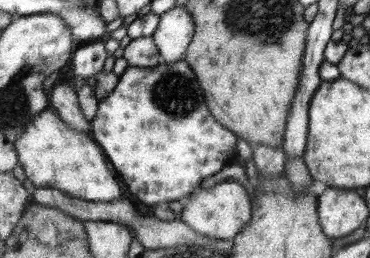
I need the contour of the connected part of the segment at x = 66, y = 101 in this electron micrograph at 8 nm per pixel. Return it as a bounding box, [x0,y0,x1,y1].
[50,80,91,133]

